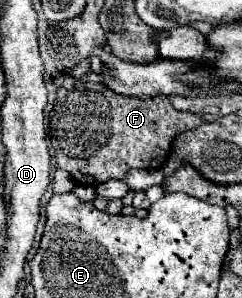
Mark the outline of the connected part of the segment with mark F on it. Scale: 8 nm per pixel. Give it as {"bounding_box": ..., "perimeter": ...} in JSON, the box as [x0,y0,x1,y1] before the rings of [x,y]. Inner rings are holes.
{"bounding_box":[50,77,202,185],"perimeter":[[[66,77],[64,79],[64,85],[58,89],[58,95],[56,95],[56,103],[52,107],[52,113],[50,113],[50,141],[52,141],[52,149],[56,151],[56,161],[58,161],[58,167],[68,171],[70,177],[76,181],[76,183],[84,183],[84,185],[98,185],[98,183],[104,183],[108,179],[122,179],[126,175],[128,169],[160,169],[170,153],[172,153],[172,141],[178,133],[182,131],[188,131],[188,129],[194,129],[202,123],[202,117],[196,115],[196,113],[188,113],[188,111],[176,111],[168,99],[136,99],[136,97],[126,97],[126,95],[118,95],[114,91],[110,91],[106,85],[102,83],[92,83],[92,81],[84,81],[84,79],[70,79]]]}

